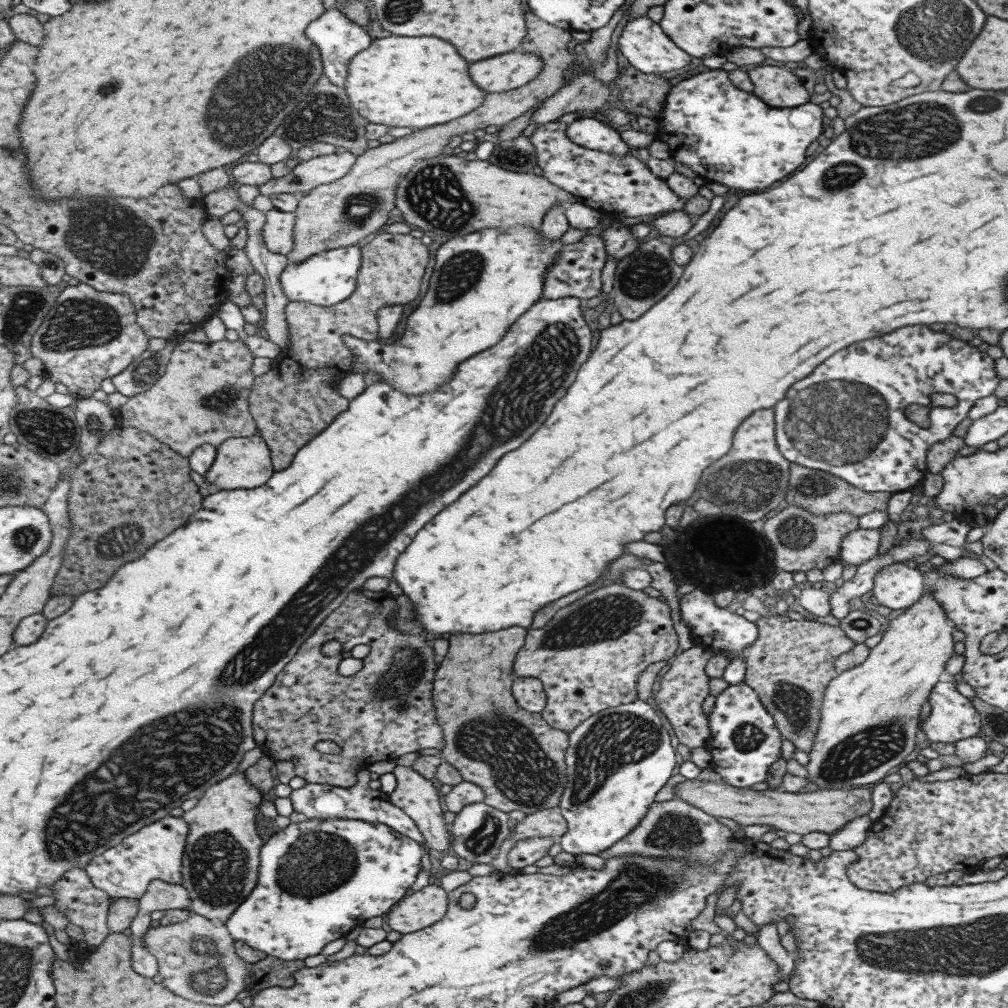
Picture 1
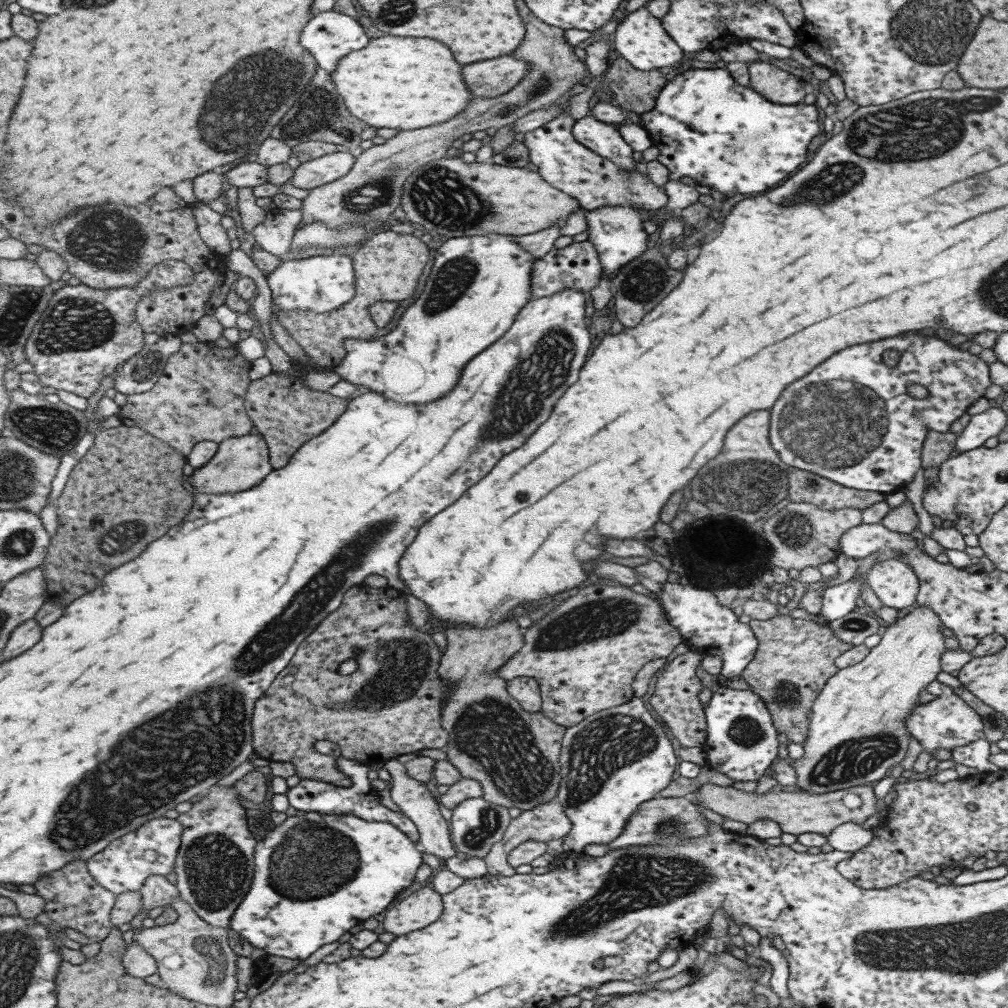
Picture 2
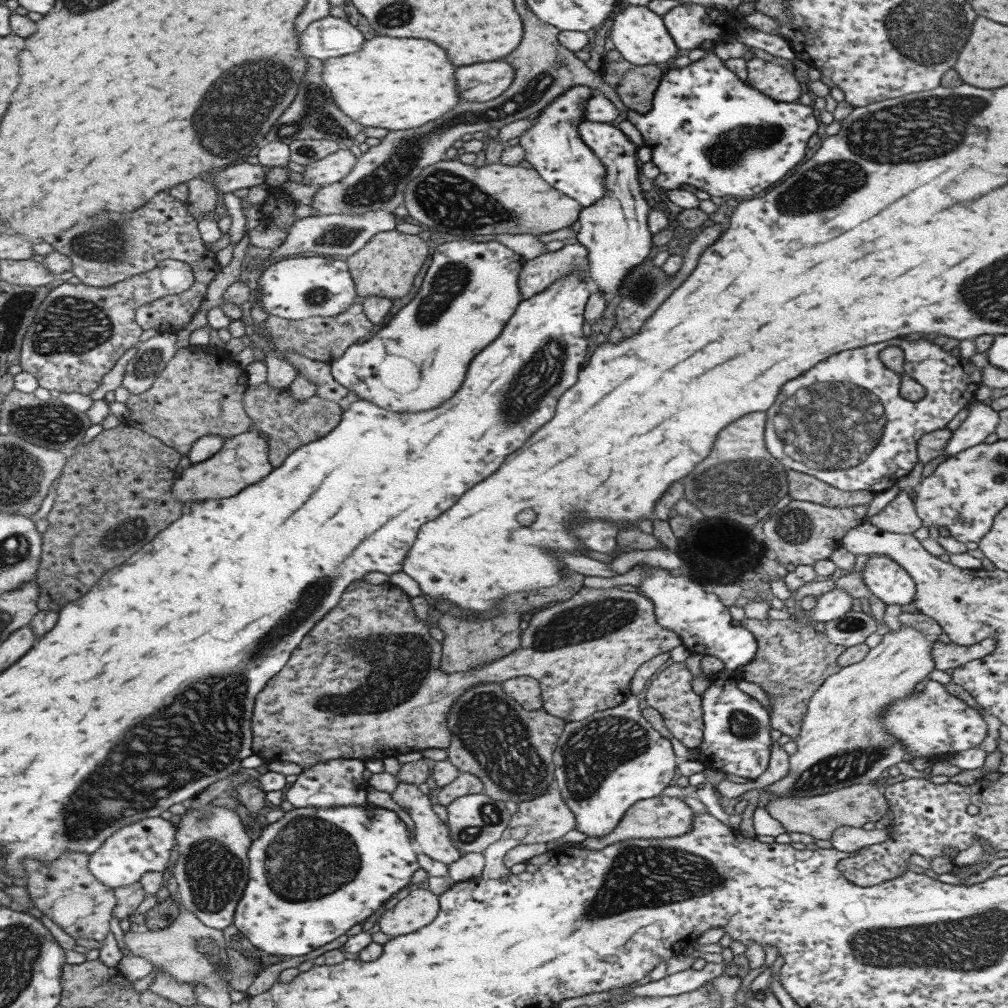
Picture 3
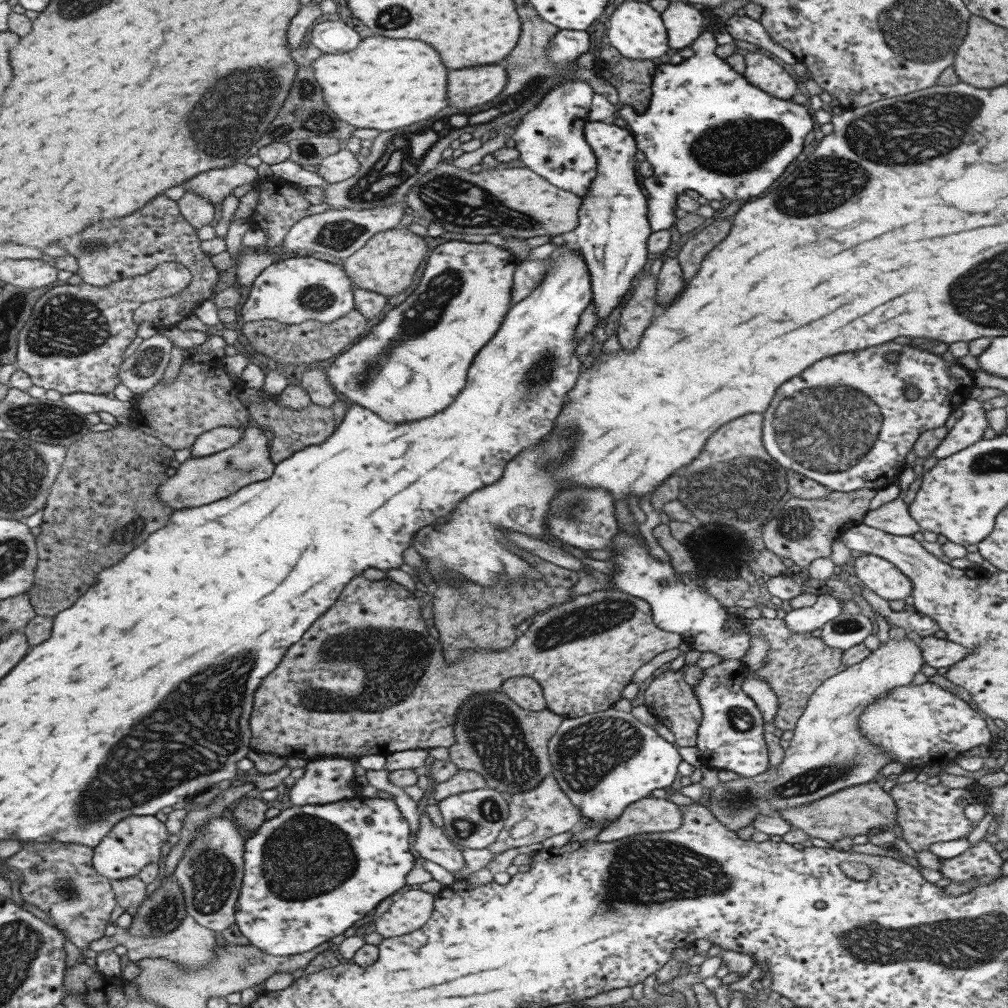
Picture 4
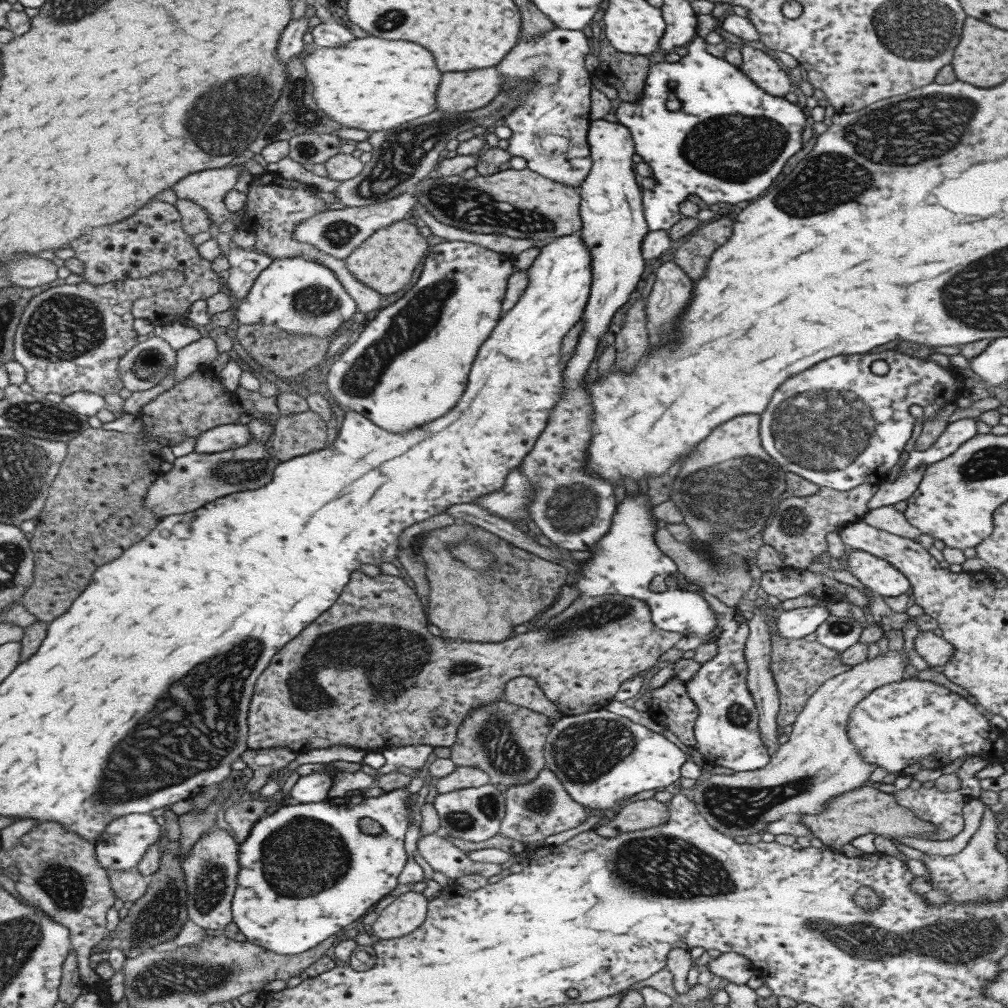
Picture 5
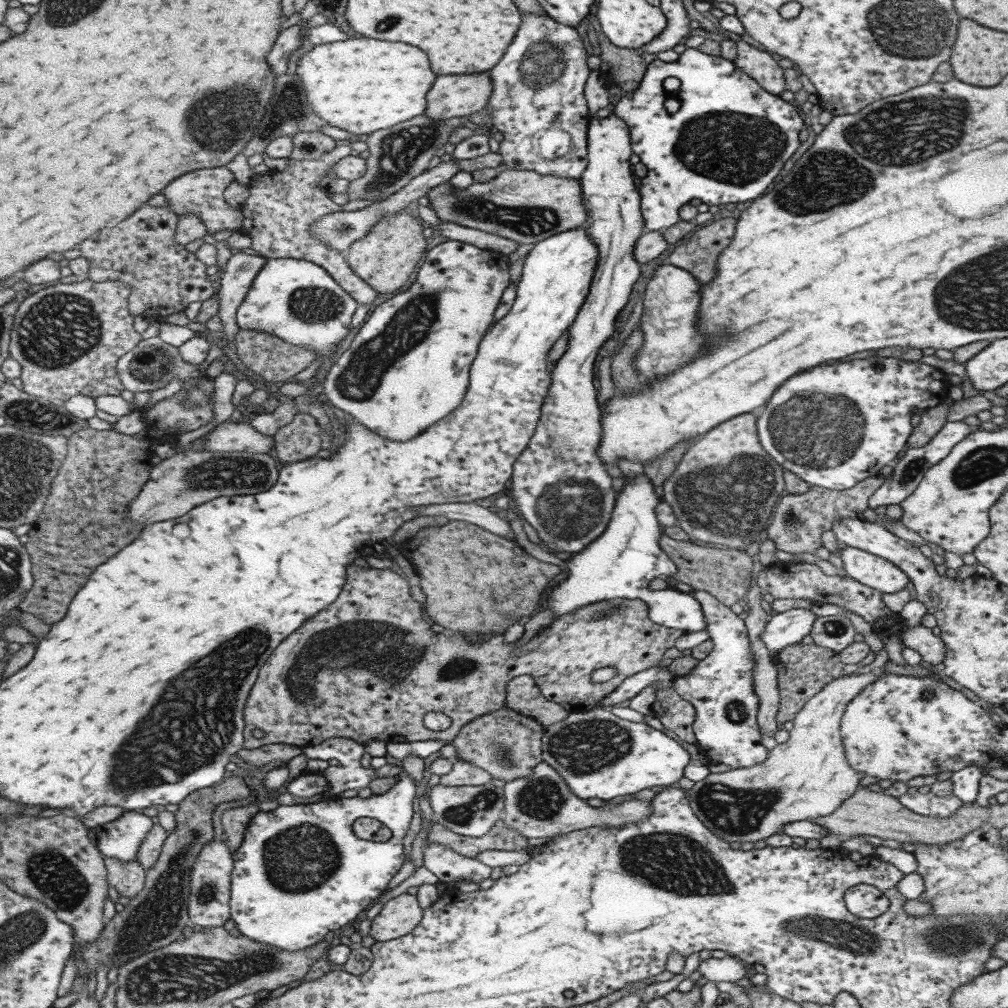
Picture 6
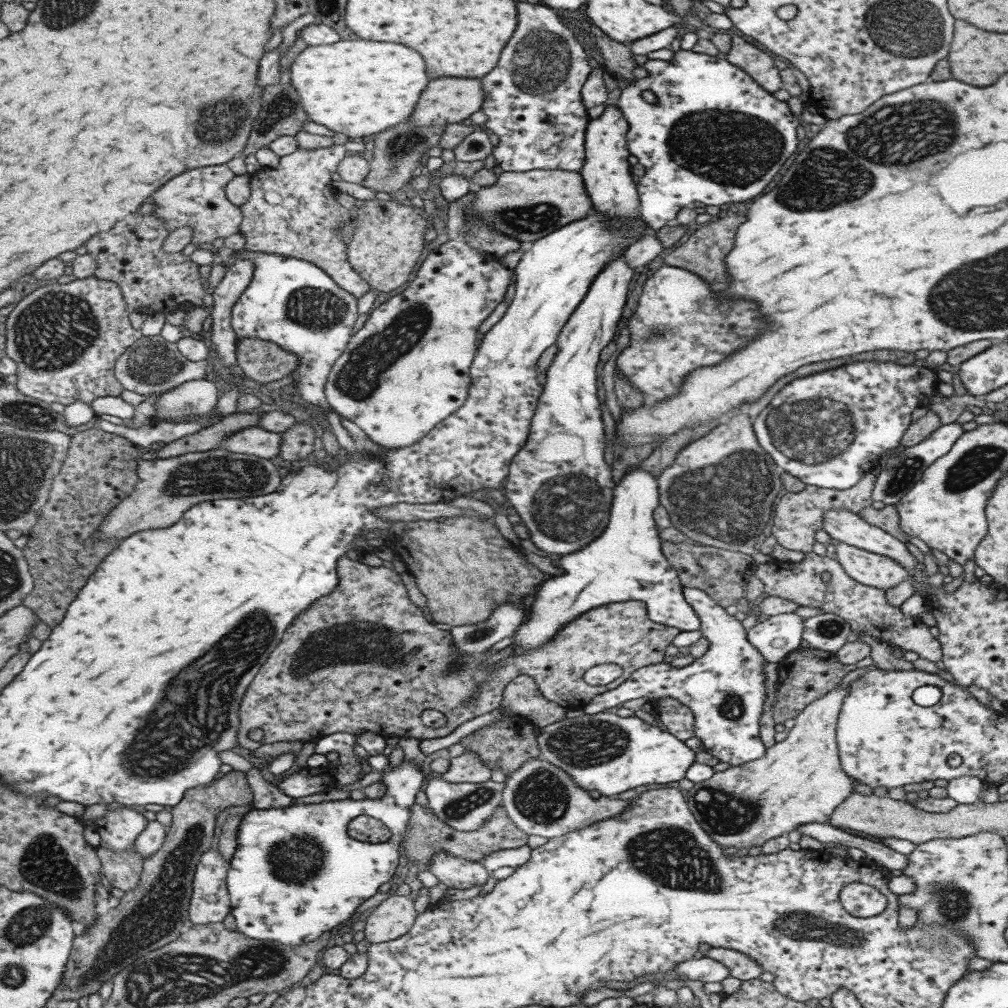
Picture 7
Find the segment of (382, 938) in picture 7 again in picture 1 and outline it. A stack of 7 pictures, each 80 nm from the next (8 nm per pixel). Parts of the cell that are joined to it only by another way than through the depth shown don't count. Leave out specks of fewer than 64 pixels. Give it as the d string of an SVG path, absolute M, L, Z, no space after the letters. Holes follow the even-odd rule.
M434 884L409 892L387 912L387 926L401 935L431 926L447 911L446 894Z

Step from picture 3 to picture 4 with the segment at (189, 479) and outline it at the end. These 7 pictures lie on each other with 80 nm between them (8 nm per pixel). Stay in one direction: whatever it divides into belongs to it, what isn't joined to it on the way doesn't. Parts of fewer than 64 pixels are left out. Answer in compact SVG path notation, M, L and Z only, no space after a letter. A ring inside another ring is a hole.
M249 424L243 430L241 440L237 444L209 456L189 457L179 463L179 467L173 470L173 474L157 489L157 498L161 499L162 504L173 511L203 506L233 494L242 486L267 480L274 469L268 453L269 434L255 424Z

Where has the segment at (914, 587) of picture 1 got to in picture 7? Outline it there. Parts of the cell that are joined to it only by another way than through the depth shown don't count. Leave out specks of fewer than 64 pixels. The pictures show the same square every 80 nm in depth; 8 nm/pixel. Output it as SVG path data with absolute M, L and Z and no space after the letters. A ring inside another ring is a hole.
M839 541L834 545L834 550L835 560L845 575L862 585L885 592L907 578L907 570L901 568L895 559L870 553Z

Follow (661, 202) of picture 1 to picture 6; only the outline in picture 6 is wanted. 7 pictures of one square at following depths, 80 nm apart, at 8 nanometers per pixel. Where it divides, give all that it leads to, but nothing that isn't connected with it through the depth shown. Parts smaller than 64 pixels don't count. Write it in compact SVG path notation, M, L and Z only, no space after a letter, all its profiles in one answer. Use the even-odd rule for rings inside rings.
M523 13L523 16L521 16L521 26L517 28L517 34L513 36L511 44L505 48L505 52L497 61L497 64L488 70L489 80L491 81L493 90L491 90L491 95L489 95L486 105L483 108L490 115L493 128L502 134L502 140L498 142L498 152L507 170L529 170L539 174L569 177L577 180L581 176L583 169L586 167L586 130L588 122L591 119L583 96L583 88L585 88L584 82L590 73L590 68L587 67L587 63L585 63L586 58L587 54L585 49L583 49L583 43L581 43L581 38L575 31L575 28L562 25L560 22L555 22L545 13L542 15Z

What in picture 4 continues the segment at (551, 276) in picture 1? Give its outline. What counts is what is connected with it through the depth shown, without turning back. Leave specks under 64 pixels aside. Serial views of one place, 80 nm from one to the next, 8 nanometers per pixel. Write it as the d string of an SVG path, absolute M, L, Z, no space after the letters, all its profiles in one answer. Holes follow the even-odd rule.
M546 259L522 261L515 265L511 285L511 305L529 296L529 292L541 282L549 265L550 262Z

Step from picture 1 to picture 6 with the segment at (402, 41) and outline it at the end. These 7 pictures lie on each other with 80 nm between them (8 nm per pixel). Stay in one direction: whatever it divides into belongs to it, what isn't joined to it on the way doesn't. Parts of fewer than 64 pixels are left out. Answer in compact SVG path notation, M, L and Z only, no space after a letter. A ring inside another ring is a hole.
M373 38L313 45L297 60L295 72L313 112L329 126L354 135L368 135L423 115L425 92L435 80L421 50L403 42L379 42Z

